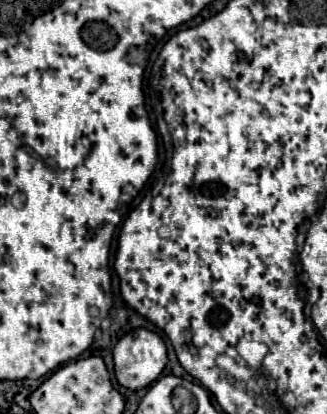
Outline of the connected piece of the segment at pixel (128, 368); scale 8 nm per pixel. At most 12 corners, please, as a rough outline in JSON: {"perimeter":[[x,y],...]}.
{"perimeter":[[139,327],[119,339],[119,385],[149,387],[167,365],[165,341]]}

